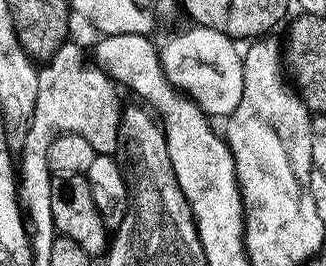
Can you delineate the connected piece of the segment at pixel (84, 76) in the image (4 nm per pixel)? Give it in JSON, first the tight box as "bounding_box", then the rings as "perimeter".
{"bounding_box":[20,43,122,161],"perimeter":[[[67,43],[60,46],[56,55],[52,55],[52,59],[37,70],[36,107],[24,147],[20,151],[20,161],[28,161],[28,151],[30,155],[38,153],[40,157],[46,157],[48,147],[62,133],[75,133],[80,135],[80,139],[88,139],[95,154],[114,155],[119,152],[119,129],[122,123],[122,109],[118,105],[119,90],[105,73],[85,73],[81,65],[81,47]]]}

